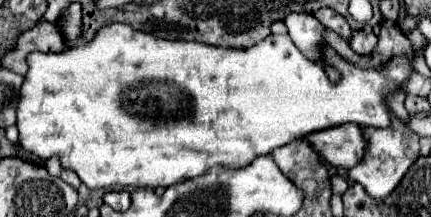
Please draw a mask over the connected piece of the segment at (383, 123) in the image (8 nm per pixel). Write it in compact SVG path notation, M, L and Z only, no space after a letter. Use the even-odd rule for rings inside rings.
M112 23L112 25L106 25L98 31L98 35L90 41L90 43L82 43L82 45L76 45L76 47L70 47L66 51L60 51L60 53L40 53L40 51L34 51L28 55L28 73L24 77L24 85L20 87L20 101L18 101L18 131L20 131L20 145L40 157L40 159L50 159L52 155L58 155L60 157L60 163L64 169L72 169L80 181L88 187L88 189L114 189L116 187L170 187L174 183L180 183L180 181L186 181L186 179L192 179L192 177L198 177L202 173L206 173L210 167L214 165L226 165L226 167L242 167L246 163L250 163L256 155L268 155L272 149L276 147L282 147L294 139L300 139L300 137L306 137L314 131L320 131L320 129L328 129L328 127L336 127L336 125L344 125L344 123L358 123L362 127L388 127L390 125L390 107L386 103L386 95L398 91L400 83L404 83L408 79L408 75L414 71L412 67L412 61L408 61L404 55L402 57L394 57L392 61L386 63L386 67L382 71L364 71L364 69L358 69L356 65L348 63L348 61L342 61L334 49L328 49L326 51L328 57L328 63L334 65L336 69L340 69L342 73L342 81L332 85L330 79L326 77L326 71L322 65L314 65L312 61L308 61L306 57L302 57L302 53L296 49L296 45L292 43L292 39L288 35L270 35L266 37L262 43L250 47L250 49L220 49L220 47L214 47L214 45L200 45L196 41L168 41L168 39L156 39L152 37L150 33L142 33L142 31L136 31L132 29L130 25L124 25L124 23ZM146 83L174 83L178 87L186 87L190 97L192 97L192 109L190 109L190 115L186 117L180 117L180 119L170 119L170 121L160 121L156 123L154 119L150 117L134 117L126 111L126 107L122 105L122 97L130 91L136 91L136 89L142 89L142 85Z

